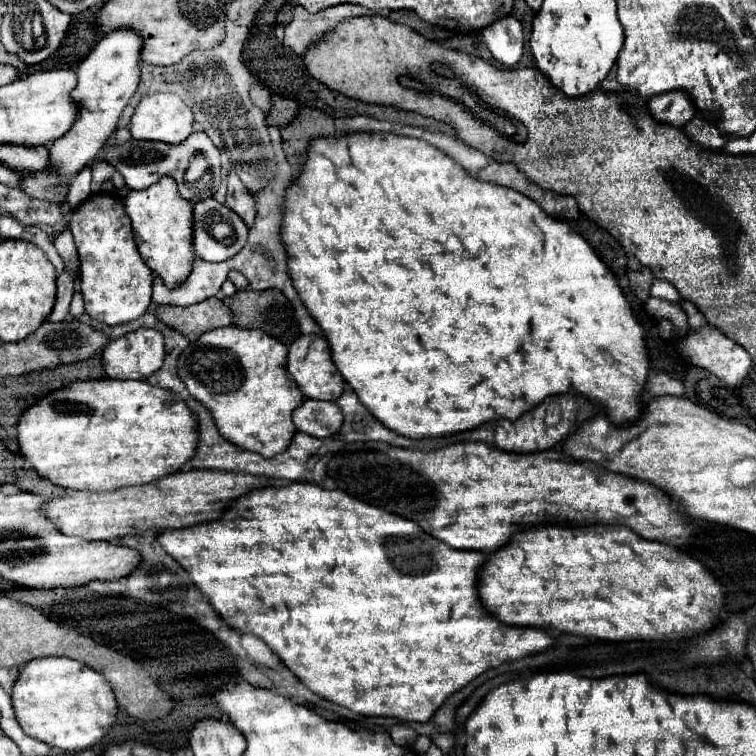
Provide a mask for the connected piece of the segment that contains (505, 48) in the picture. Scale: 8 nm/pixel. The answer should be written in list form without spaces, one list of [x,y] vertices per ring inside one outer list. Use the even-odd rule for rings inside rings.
[[[514,17],[498,19],[490,27],[486,27],[482,35],[492,57],[498,63],[506,65],[508,69],[518,65],[524,53],[524,33],[518,19]]]

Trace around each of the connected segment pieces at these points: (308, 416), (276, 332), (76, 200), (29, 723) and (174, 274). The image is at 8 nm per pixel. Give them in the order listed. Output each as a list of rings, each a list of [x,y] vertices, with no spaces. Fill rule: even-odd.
[[[306,399],[292,417],[296,429],[312,437],[332,437],[344,423],[344,415],[334,401]]]
[[[244,289],[244,291],[238,291],[234,297],[226,297],[224,303],[230,305],[230,309],[234,311],[234,325],[238,325],[238,327],[262,329],[282,343],[292,343],[294,339],[298,339],[302,335],[290,299],[278,289],[270,289],[270,291]]]
[[[84,167],[78,177],[74,177],[74,183],[70,183],[70,193],[68,193],[67,203],[70,208],[76,209],[90,197],[90,167]]]
[[[68,657],[34,659],[14,683],[12,703],[26,735],[62,751],[84,751],[100,743],[116,725],[118,703],[106,677]]]
[[[162,177],[144,191],[130,191],[124,197],[124,203],[132,219],[136,245],[142,259],[164,281],[166,287],[180,287],[186,281],[186,275],[190,275],[190,267],[196,259],[192,249],[192,203],[180,197],[176,183],[170,177]]]

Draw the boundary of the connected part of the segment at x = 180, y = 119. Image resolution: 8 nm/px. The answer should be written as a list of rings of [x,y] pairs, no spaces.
[[[174,93],[146,95],[132,117],[130,133],[134,139],[154,139],[178,145],[192,133],[194,113]]]

